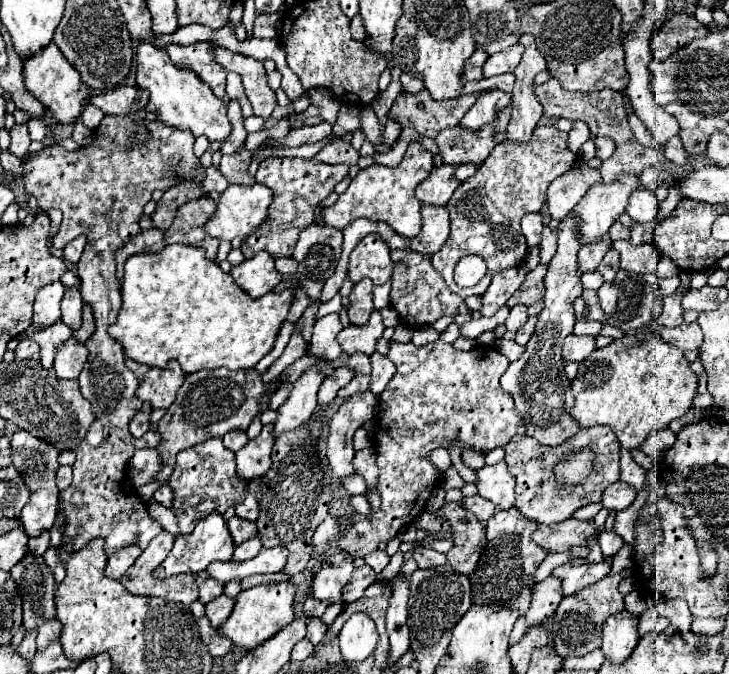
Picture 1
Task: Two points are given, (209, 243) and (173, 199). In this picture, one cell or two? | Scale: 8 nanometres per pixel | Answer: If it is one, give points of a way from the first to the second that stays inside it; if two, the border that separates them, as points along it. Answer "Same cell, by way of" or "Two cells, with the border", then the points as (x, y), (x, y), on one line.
Two cells, with the border (164, 232), (167, 232), (173, 224), (175, 215), (181, 205), (207, 195)

